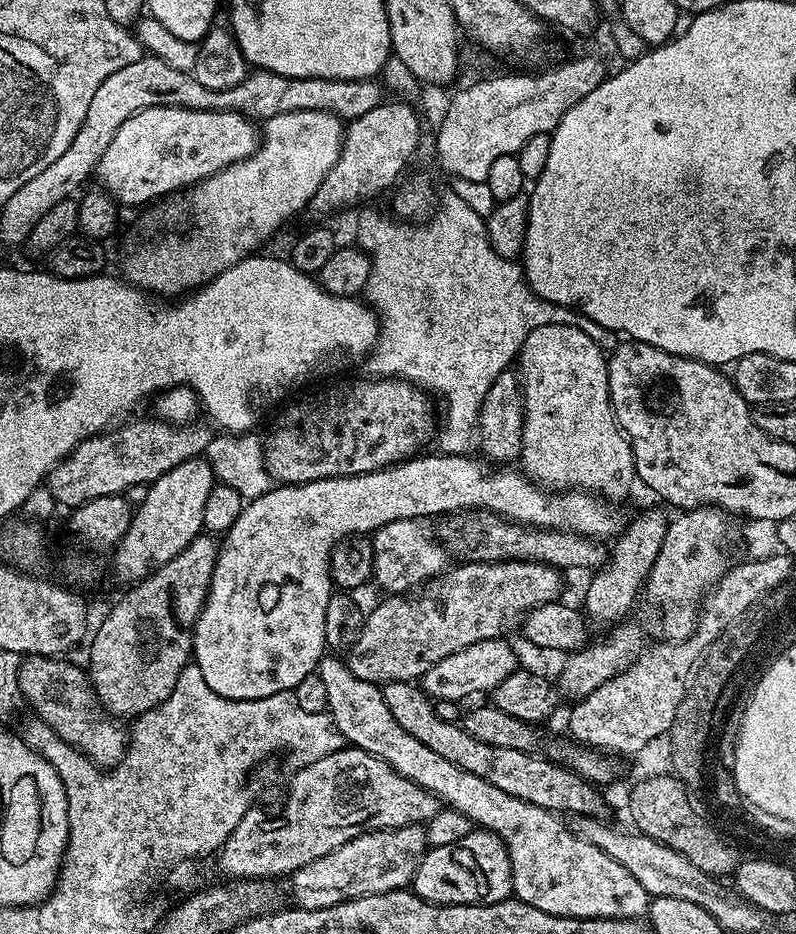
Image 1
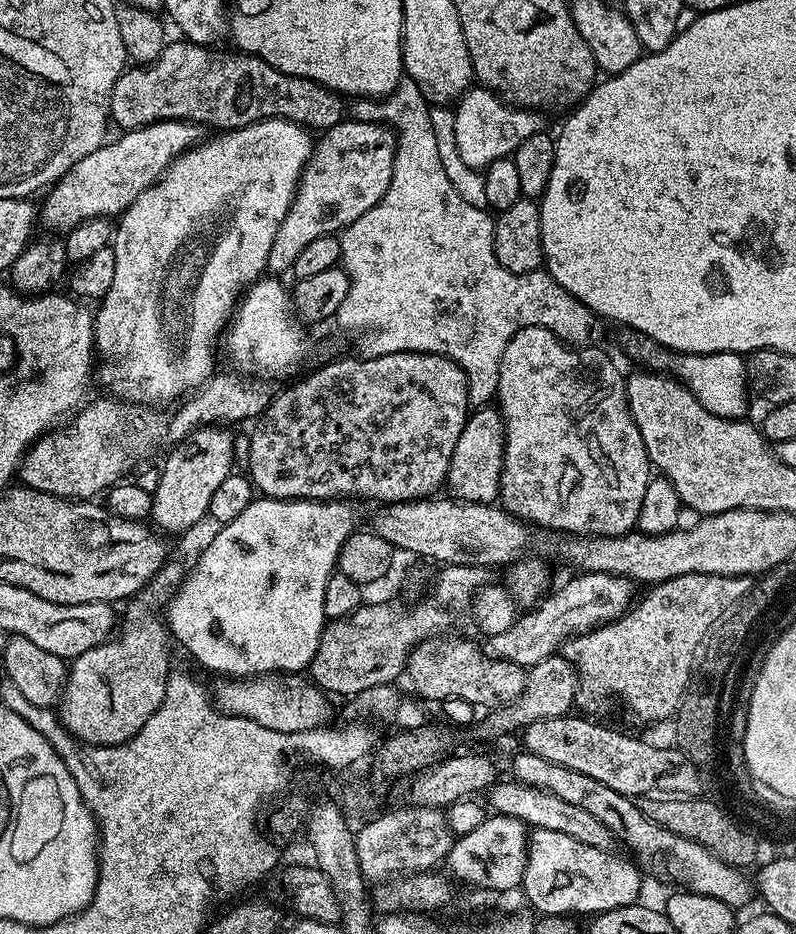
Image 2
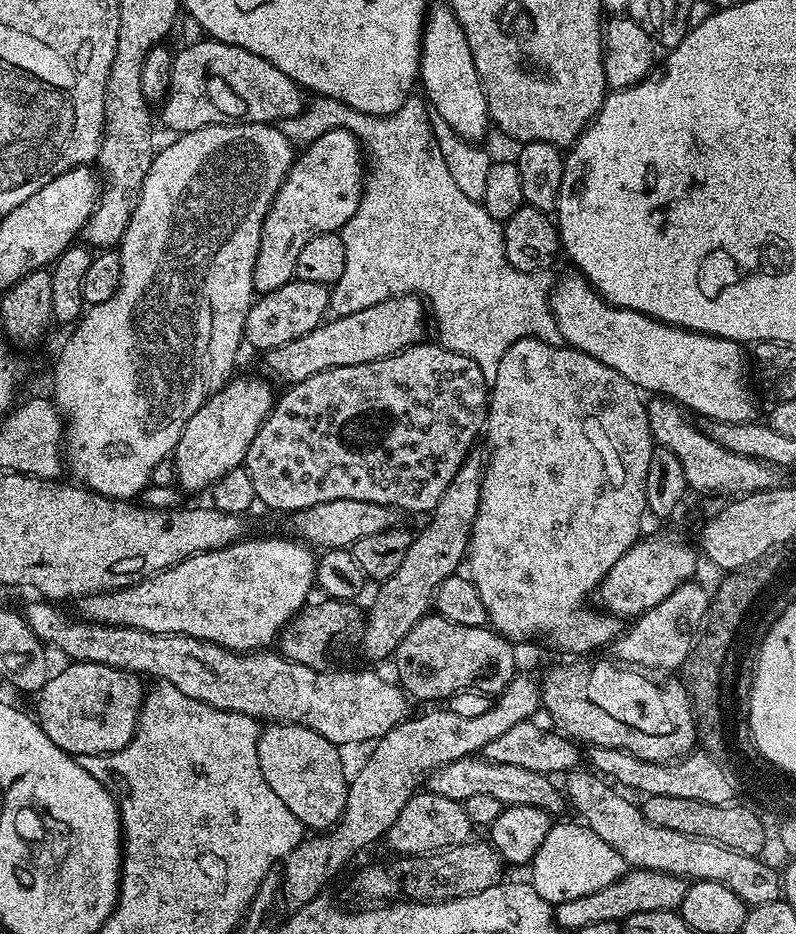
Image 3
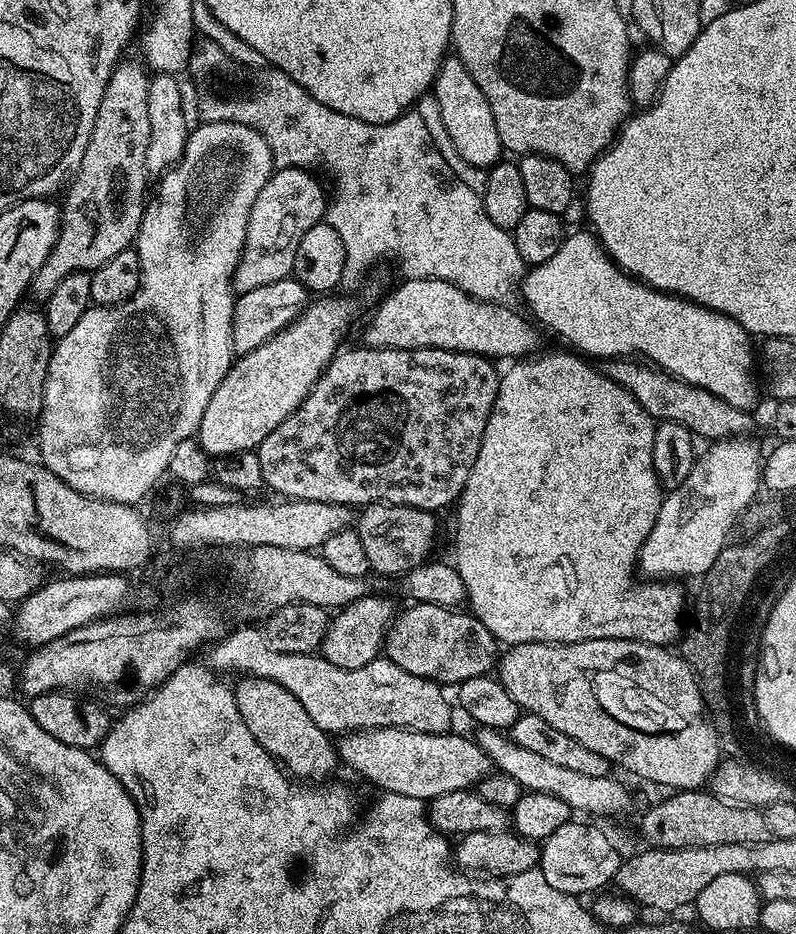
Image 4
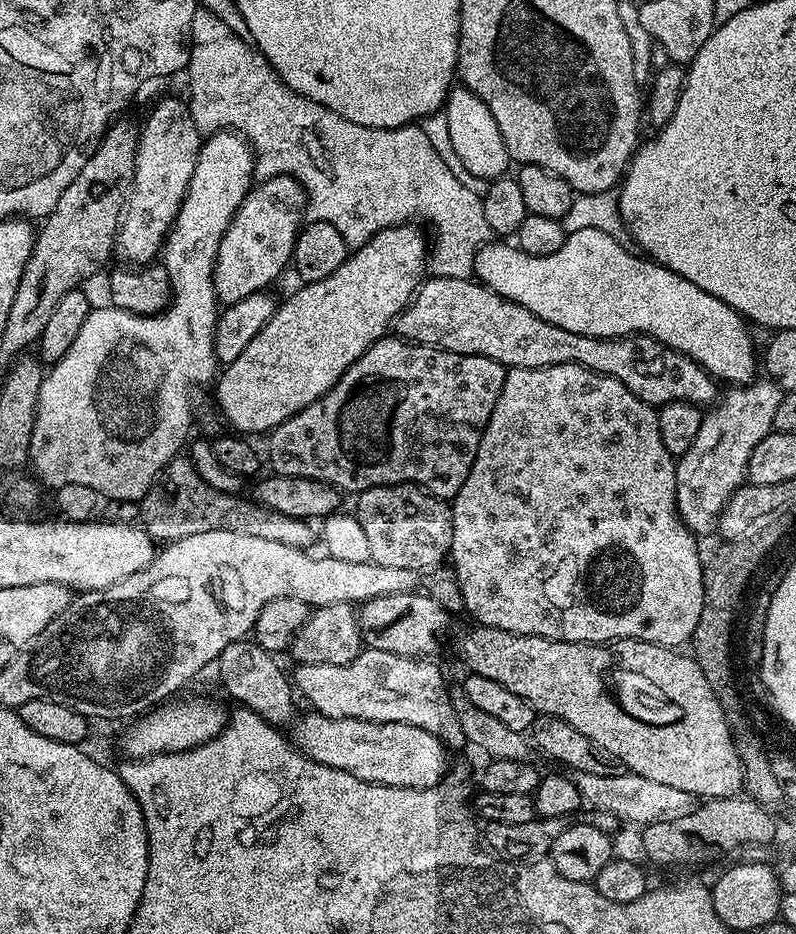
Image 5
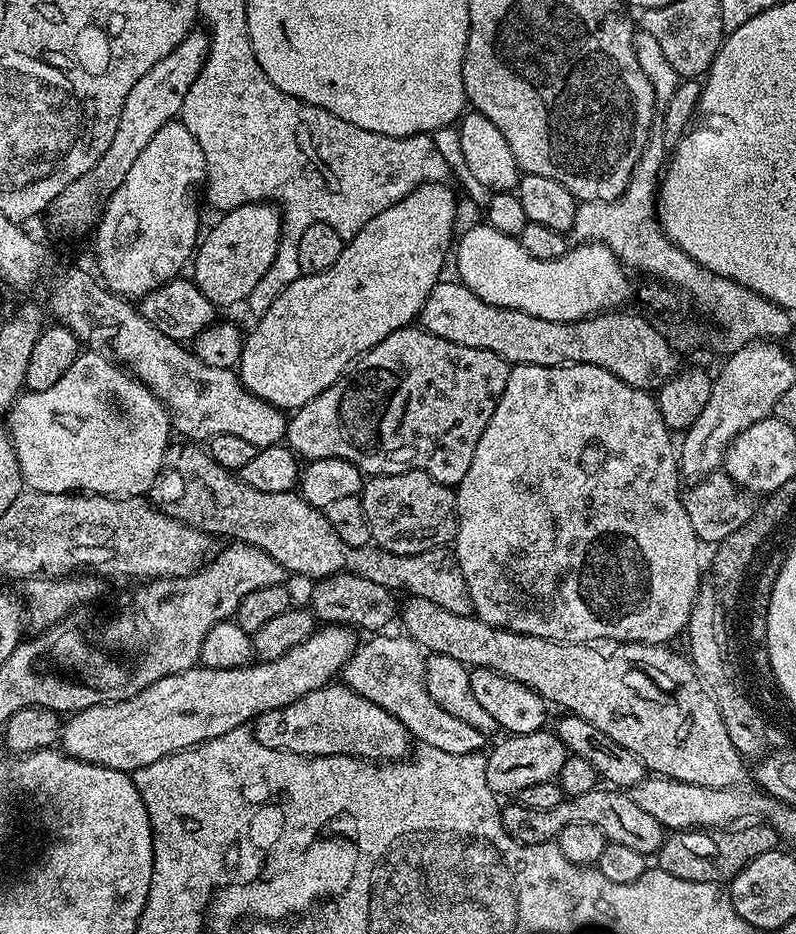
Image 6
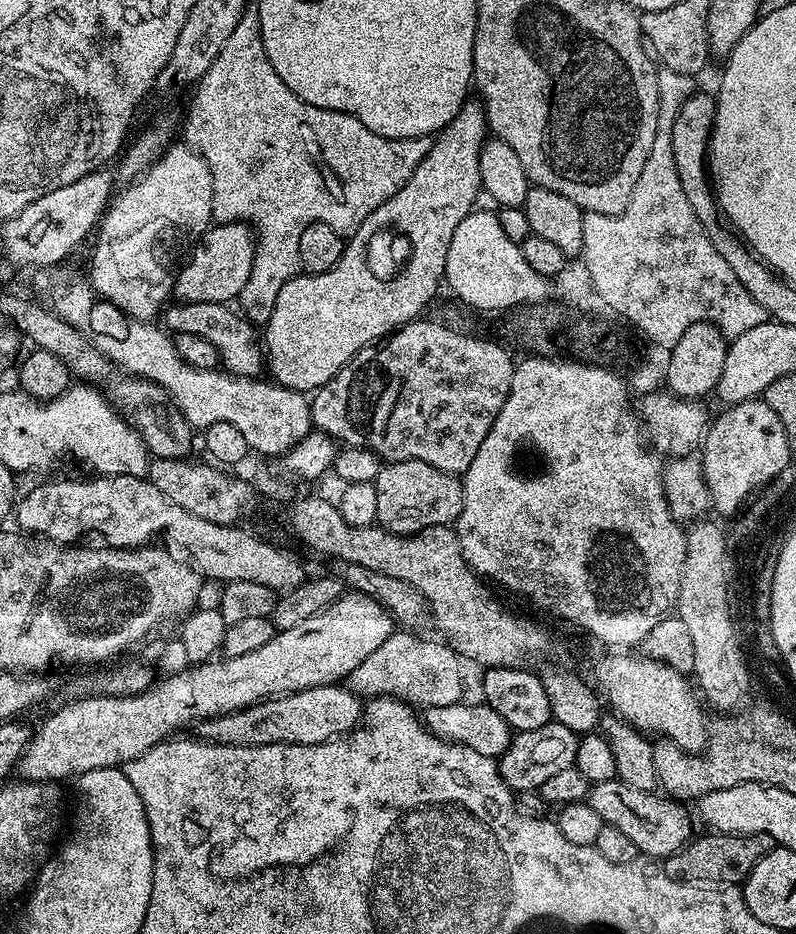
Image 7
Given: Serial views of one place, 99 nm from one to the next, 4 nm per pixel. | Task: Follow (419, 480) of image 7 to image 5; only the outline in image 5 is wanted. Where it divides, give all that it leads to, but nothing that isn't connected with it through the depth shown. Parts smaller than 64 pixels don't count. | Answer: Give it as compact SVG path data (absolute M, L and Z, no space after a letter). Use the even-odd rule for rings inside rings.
M387 484L367 488L355 500L354 514L362 522L362 530L366 530L372 563L432 570L451 553L454 522L447 499L433 496L419 484Z

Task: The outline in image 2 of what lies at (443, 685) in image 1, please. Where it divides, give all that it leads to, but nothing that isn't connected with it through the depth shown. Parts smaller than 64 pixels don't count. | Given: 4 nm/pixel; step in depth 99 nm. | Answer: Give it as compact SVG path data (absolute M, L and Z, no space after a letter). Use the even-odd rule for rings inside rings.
M580 572L573 580L566 581L556 593L553 591L545 595L535 607L525 611L528 613L516 619L510 630L487 637L487 651L496 659L520 664L525 670L533 668L547 656L557 655L560 645L569 636L608 624L627 612L634 600L632 587L633 581L627 576L611 576L609 572Z

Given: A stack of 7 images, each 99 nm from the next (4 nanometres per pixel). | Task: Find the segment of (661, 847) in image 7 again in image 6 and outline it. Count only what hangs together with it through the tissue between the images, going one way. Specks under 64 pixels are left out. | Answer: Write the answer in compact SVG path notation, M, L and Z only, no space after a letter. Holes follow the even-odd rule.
M598 786L590 790L590 794L578 794L565 798L554 806L554 810L530 810L518 802L508 802L499 809L498 815L506 826L506 830L512 833L521 844L547 844L555 841L566 826L585 824L586 826L598 826L602 830L605 841L630 846L630 850L638 850L645 854L659 852L660 845L664 842L666 829L651 814L646 814L642 806L634 802L634 798L627 791L617 790L611 786Z

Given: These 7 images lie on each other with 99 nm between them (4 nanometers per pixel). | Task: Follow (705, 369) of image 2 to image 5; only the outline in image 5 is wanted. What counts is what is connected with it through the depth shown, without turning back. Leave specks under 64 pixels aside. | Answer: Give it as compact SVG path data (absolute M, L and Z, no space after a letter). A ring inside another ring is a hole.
M593 228L569 232L562 250L558 250L558 254L545 256L526 254L512 242L489 242L476 255L474 276L484 287L494 290L502 298L518 306L526 306L530 314L538 314L538 318L554 326L562 326L562 330L570 330L570 334L586 334L590 338L637 334L652 336L674 351L690 357L696 364L701 364L717 381L725 380L725 385L749 383L758 372L758 348L752 345L752 336L748 333L749 321L726 306L726 302L694 286L694 282L674 274L674 270L664 264L657 264L655 259L635 256L620 242L617 237Z

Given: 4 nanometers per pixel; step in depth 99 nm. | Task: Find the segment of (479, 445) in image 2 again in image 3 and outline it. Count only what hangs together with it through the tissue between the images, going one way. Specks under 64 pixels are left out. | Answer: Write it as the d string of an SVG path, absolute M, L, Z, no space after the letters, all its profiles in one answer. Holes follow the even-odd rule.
M483 451L468 453L462 466L458 466L458 474L454 474L442 498L438 498L438 506L427 517L428 525L413 535L410 550L406 550L406 558L402 558L402 566L398 566L398 570L381 583L378 598L366 610L366 627L362 637L366 659L384 660L387 656L389 659L402 638L410 634L422 617L429 615L442 582L461 571L468 555L468 537L472 535L478 502L482 498L485 463Z

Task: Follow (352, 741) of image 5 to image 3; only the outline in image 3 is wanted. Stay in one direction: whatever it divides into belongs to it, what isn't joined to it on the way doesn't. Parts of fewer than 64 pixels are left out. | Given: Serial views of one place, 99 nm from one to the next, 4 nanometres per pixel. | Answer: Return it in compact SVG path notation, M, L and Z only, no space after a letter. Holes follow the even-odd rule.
M483 755L462 756L457 760L444 764L427 773L427 791L438 794L442 798L464 801L474 798L474 794L490 794L490 798L498 798L501 806L538 806L549 814L557 814L566 808L566 796L555 784L551 775L534 770L526 770L522 766L506 766L502 762L490 762Z

